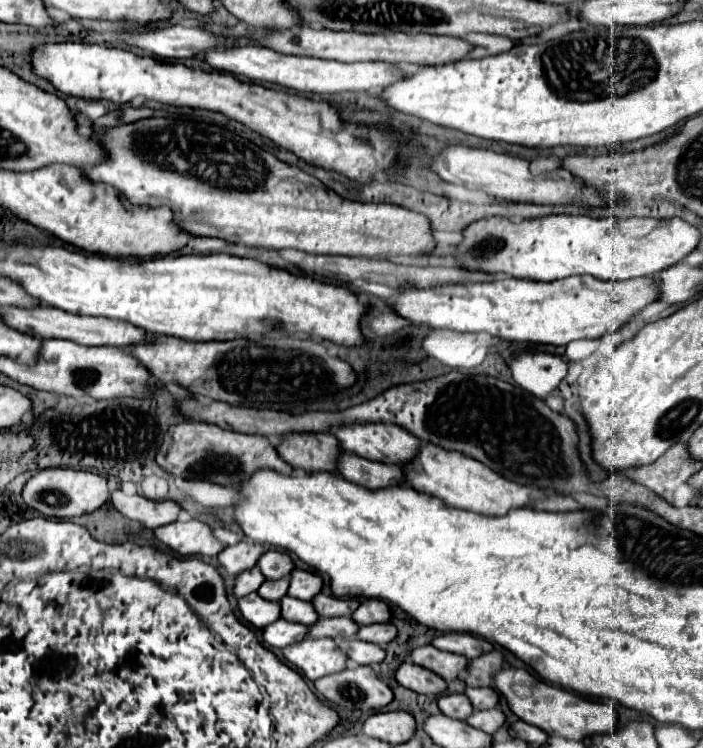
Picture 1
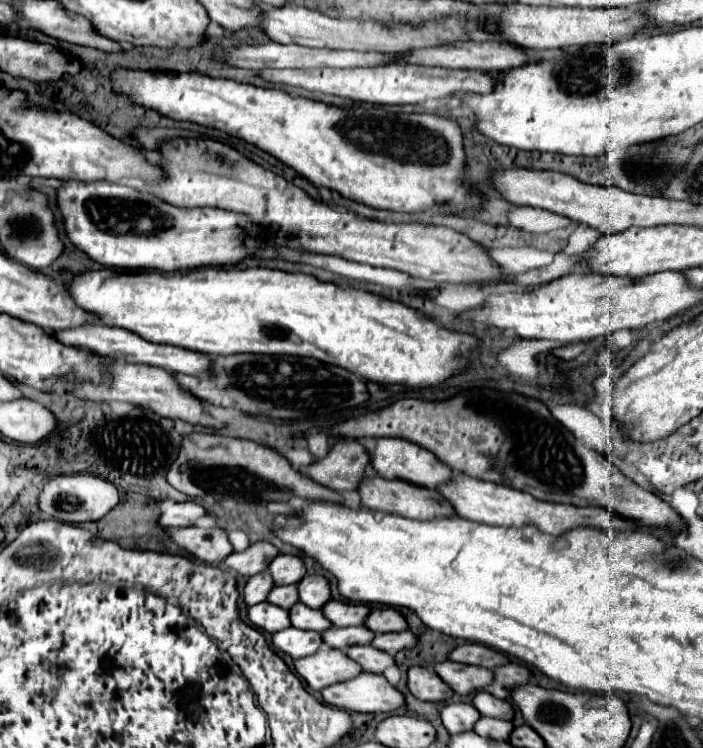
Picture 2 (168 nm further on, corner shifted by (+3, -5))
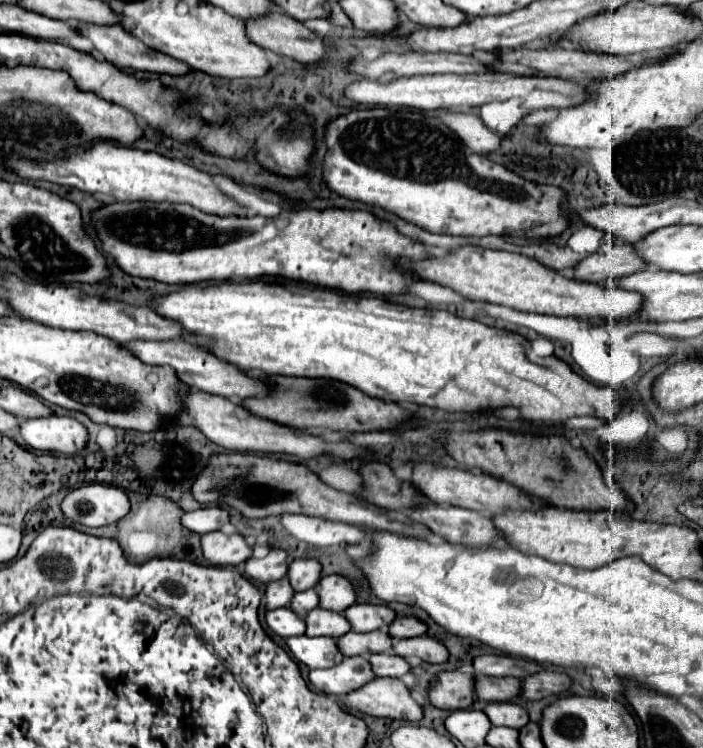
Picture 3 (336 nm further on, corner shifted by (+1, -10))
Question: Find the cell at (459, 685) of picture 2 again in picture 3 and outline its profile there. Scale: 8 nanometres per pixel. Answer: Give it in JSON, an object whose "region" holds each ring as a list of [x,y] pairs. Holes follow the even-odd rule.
{"region":[[[477,675],[477,699],[485,701],[515,701],[521,691],[521,679],[517,677],[489,677]]]}

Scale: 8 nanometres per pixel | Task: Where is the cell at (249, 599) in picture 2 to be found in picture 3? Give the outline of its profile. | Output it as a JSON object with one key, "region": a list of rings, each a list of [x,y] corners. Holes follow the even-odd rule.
{"region":[[[283,577],[279,581],[273,581],[267,585],[265,597],[267,597],[267,609],[279,609],[279,607],[287,607],[289,599],[293,599],[295,591],[289,585],[289,579]]]}

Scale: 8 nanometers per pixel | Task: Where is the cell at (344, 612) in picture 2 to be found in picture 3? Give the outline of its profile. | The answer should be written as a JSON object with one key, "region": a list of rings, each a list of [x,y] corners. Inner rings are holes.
{"region":[[[351,605],[345,611],[345,617],[351,621],[353,631],[359,633],[367,633],[367,631],[375,631],[375,629],[387,629],[389,623],[393,623],[395,619],[395,611],[389,609],[387,605]]]}

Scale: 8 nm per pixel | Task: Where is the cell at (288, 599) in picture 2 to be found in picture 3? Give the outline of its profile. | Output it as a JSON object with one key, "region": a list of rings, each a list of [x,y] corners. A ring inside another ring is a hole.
{"region":[[[309,589],[309,591],[301,591],[295,593],[291,605],[289,605],[299,617],[303,617],[305,613],[317,609],[317,589]]]}

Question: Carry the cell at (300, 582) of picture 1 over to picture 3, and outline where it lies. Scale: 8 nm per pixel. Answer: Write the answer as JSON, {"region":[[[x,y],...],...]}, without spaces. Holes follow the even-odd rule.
{"region":[[[329,575],[319,581],[319,597],[323,609],[341,613],[355,603],[355,589],[347,577]]]}

